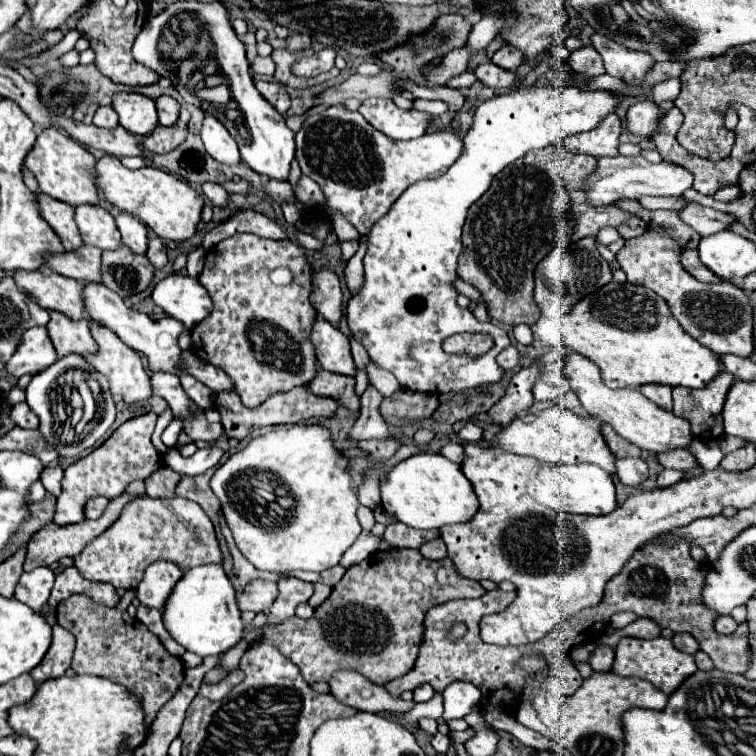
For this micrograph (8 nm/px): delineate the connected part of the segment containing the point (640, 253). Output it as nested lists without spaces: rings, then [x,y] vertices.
[[[644,232],[642,236],[626,240],[624,248],[616,254],[616,260],[618,260],[620,268],[626,272],[628,282],[644,286],[644,288],[656,292],[658,296],[662,296],[668,302],[674,318],[702,346],[710,348],[714,354],[736,354],[736,356],[748,358],[752,354],[752,306],[750,306],[748,296],[730,282],[728,284],[698,282],[692,274],[688,274],[682,268],[680,254],[682,254],[682,248],[678,248],[678,242],[672,236],[666,236],[666,232]]]

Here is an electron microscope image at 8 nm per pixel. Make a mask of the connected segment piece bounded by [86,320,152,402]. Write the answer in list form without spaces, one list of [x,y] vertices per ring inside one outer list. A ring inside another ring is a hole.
[[[90,320],[90,332],[92,332],[94,340],[98,342],[98,352],[94,356],[88,356],[86,360],[98,372],[102,372],[102,374],[106,374],[110,378],[110,390],[112,390],[114,398],[124,400],[124,402],[146,400],[152,394],[152,388],[150,388],[150,374],[144,368],[140,354],[136,354],[128,344],[118,340],[118,336],[110,328],[106,328],[106,326],[102,326],[102,324],[94,322],[94,320]]]

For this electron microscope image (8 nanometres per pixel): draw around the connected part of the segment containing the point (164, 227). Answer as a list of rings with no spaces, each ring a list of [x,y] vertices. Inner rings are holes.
[[[102,156],[94,166],[94,184],[104,192],[106,200],[118,206],[122,212],[128,212],[140,218],[148,228],[152,228],[160,238],[182,242],[188,240],[196,232],[196,224],[200,222],[200,212],[204,206],[204,198],[188,186],[184,180],[158,170],[158,168],[126,168],[116,156]]]

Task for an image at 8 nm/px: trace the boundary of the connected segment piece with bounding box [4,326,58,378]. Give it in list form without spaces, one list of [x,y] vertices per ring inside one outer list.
[[[30,328],[24,332],[14,356],[4,364],[4,370],[12,378],[24,374],[36,374],[56,362],[56,352],[46,328]]]

